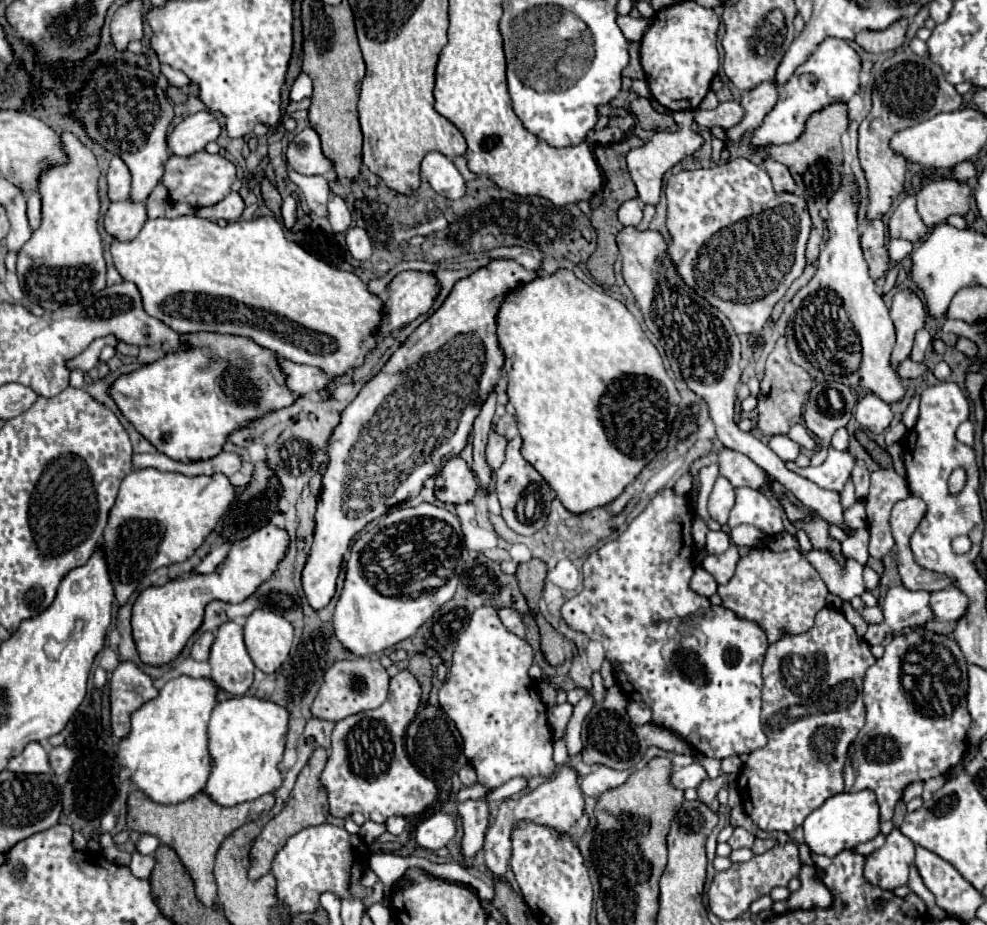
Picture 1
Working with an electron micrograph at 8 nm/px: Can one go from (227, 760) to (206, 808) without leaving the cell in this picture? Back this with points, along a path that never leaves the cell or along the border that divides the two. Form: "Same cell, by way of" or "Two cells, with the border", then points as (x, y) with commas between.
Two cells, with the border (202, 792), (210, 797), (214, 803), (218, 803), (222, 807), (234, 807), (234, 805), (255, 801), (258, 800), (258, 797), (273, 793)

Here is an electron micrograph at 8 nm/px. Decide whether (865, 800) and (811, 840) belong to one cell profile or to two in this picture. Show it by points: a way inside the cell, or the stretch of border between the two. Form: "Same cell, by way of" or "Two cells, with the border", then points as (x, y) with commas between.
Same cell, by way of (837, 819)

